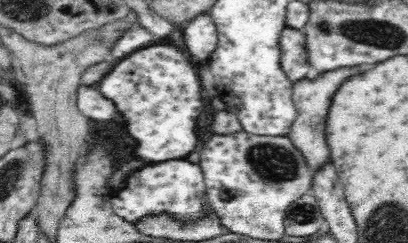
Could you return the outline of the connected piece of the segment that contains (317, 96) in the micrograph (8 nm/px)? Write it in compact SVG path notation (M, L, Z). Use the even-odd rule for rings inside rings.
M343 66L333 72L329 70L327 74L321 72L317 78L301 78L294 82L292 97L297 109L297 118L290 127L288 138L305 158L306 165L312 172L329 162L329 146L325 146L325 114L329 112L329 98L333 98L333 90L337 90L337 86L341 86L341 82L345 82L345 78L351 78L353 74L361 74L361 68Z

